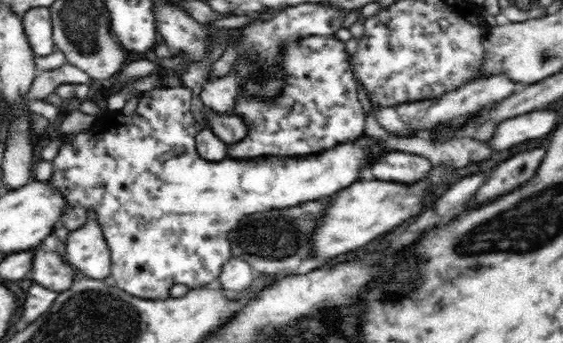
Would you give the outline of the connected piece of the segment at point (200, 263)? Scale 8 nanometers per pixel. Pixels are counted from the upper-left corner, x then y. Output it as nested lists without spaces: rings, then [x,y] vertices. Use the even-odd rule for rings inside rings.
[[[184,85],[151,89],[151,91],[147,91],[138,98],[138,106],[131,117],[122,114],[120,110],[108,110],[107,113],[96,116],[94,122],[85,131],[73,132],[73,135],[69,135],[71,141],[63,143],[57,157],[53,158],[53,175],[51,175],[49,183],[53,185],[52,189],[55,189],[57,194],[64,197],[64,201],[69,207],[60,216],[60,225],[69,230],[74,230],[83,227],[86,221],[89,221],[91,217],[95,217],[100,229],[103,230],[108,250],[111,253],[111,277],[115,279],[116,286],[119,289],[139,299],[165,299],[169,297],[168,288],[174,284],[199,287],[200,284],[214,282],[222,274],[223,265],[232,257],[231,247],[227,247],[227,233],[231,229],[235,229],[237,223],[246,215],[251,215],[255,211],[281,209],[281,207],[291,207],[291,205],[303,203],[303,201],[329,197],[329,195],[337,193],[339,189],[345,189],[353,181],[357,181],[359,179],[357,175],[361,173],[361,169],[371,165],[371,159],[373,159],[373,155],[371,155],[373,153],[371,151],[373,141],[371,139],[359,139],[355,143],[342,143],[343,147],[336,146],[333,151],[326,151],[327,155],[321,155],[319,159],[279,159],[271,155],[270,157],[251,158],[249,160],[235,160],[227,157],[225,160],[218,160],[213,163],[214,160],[203,159],[196,150],[195,136],[202,126],[191,113],[191,94],[191,90]]]

